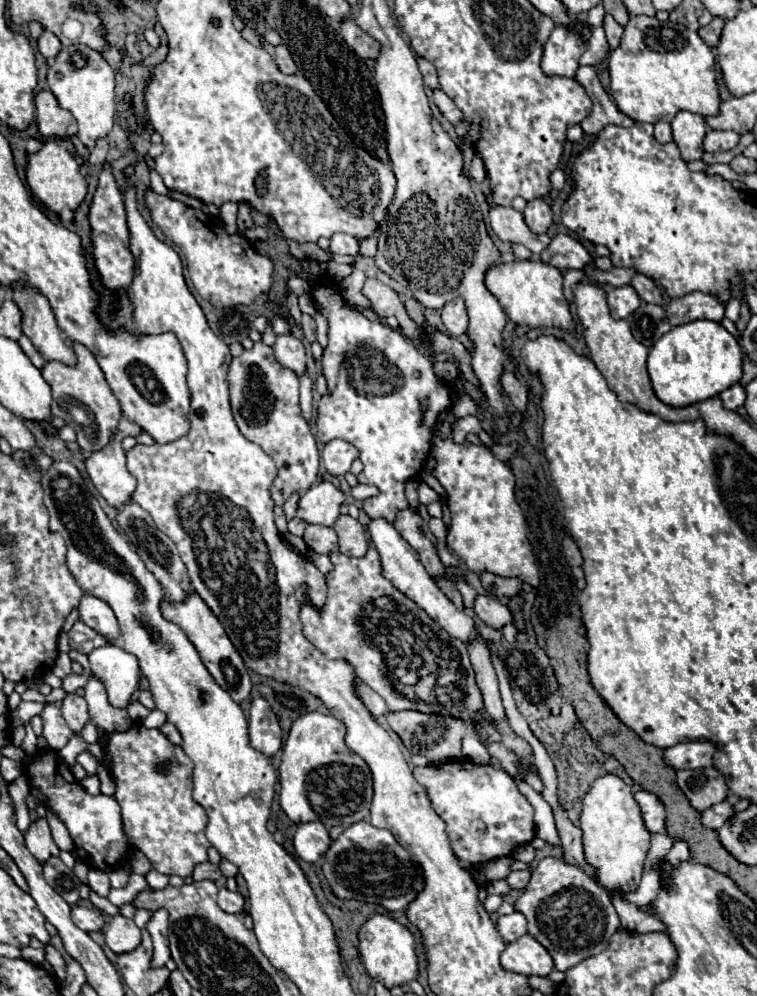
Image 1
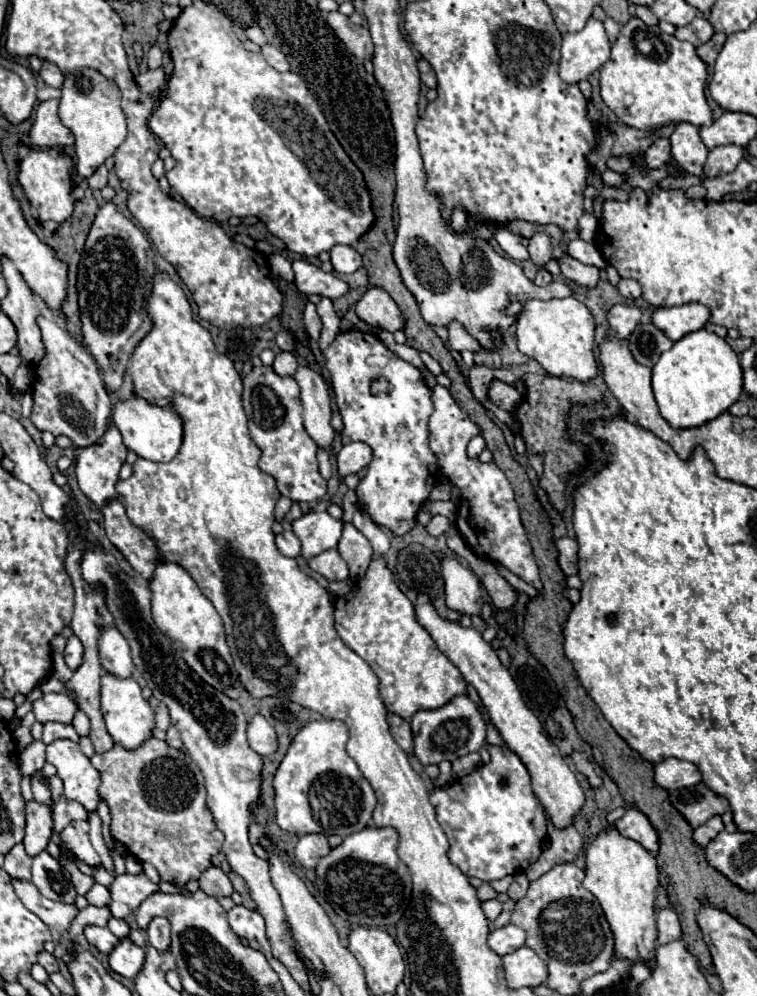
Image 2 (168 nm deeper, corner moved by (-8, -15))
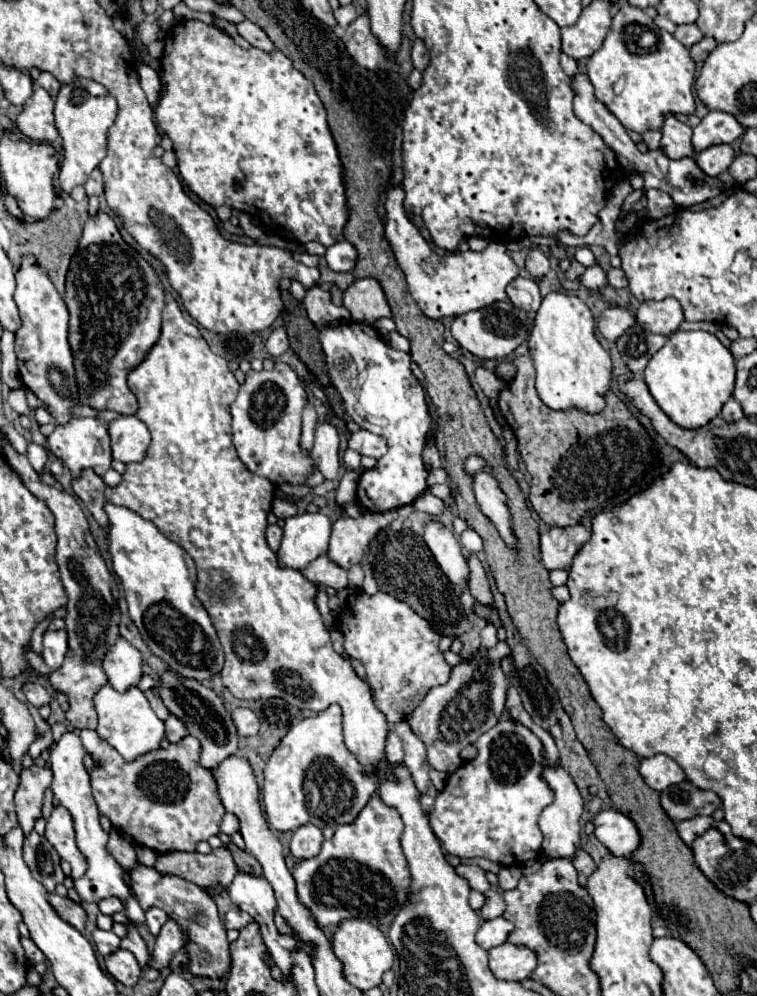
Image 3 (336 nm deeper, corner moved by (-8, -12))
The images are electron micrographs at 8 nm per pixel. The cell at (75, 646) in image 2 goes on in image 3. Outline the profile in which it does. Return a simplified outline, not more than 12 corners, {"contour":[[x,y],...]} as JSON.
{"contour":[[64,630],[44,632],[42,658],[60,668],[68,640]]}

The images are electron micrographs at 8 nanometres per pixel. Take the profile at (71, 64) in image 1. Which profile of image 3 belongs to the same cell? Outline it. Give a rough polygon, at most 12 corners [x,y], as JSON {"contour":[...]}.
{"contour":[[94,80],[60,88],[58,182],[82,186],[104,158],[118,108]]}

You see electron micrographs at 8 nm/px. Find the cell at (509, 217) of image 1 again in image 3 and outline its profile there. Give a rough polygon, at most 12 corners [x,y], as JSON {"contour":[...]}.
{"contour":[[600,266],[586,268],[580,282],[588,290],[606,286],[606,274]]}

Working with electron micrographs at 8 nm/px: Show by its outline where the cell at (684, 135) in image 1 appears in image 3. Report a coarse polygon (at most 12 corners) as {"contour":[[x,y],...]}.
{"contour":[[664,114],[660,150],[672,158],[692,158],[692,128]]}

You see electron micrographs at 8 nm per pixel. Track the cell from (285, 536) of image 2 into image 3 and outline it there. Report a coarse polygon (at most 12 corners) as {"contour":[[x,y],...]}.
{"contour":[[268,526],[266,542],[272,552],[280,548],[282,528]]}

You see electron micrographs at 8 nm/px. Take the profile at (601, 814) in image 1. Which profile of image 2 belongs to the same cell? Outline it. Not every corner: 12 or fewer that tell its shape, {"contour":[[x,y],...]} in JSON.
{"contour":[[608,825],[586,847],[616,957],[654,963],[656,857]]}

